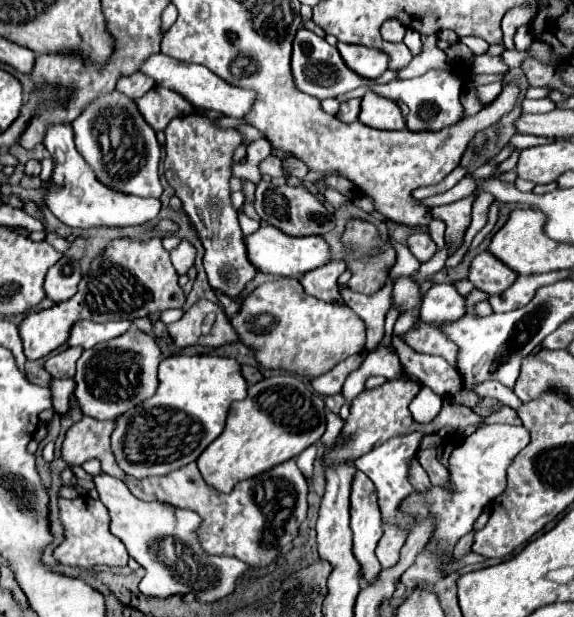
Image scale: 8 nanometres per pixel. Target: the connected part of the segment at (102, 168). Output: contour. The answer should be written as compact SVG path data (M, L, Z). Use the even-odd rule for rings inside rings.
M102 92L96 98L98 100L92 100L74 120L78 152L104 186L142 198L160 198L163 188L158 176L160 144L156 140L156 132L146 124L136 102L122 92Z

